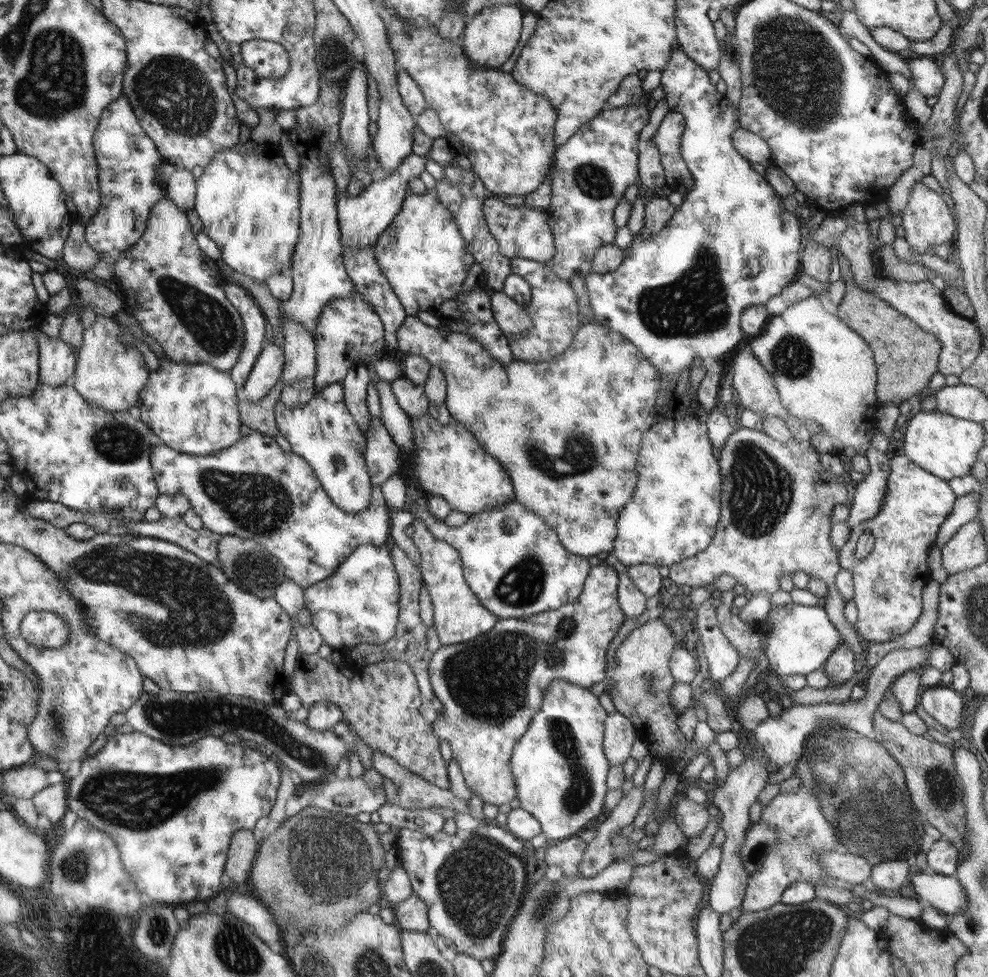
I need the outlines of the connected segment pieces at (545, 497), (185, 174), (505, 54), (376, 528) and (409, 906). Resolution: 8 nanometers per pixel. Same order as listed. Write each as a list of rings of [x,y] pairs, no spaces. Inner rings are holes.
[[[408,316],[396,334],[399,340],[399,348],[406,354],[415,354],[424,357],[431,366],[437,366],[445,374],[447,384],[447,397],[445,405],[451,414],[451,419],[462,424],[464,429],[471,432],[474,439],[482,446],[482,449],[494,457],[504,468],[514,485],[515,500],[524,508],[529,508],[536,516],[539,516],[552,530],[560,536],[562,547],[570,552],[570,555],[582,557],[597,556],[600,553],[612,553],[615,538],[617,537],[617,522],[620,512],[630,502],[632,493],[636,489],[637,462],[640,443],[644,432],[648,432],[660,418],[656,412],[656,399],[661,388],[661,376],[656,367],[648,360],[642,351],[625,336],[613,331],[596,320],[584,321],[575,334],[572,344],[562,354],[545,362],[529,363],[520,359],[512,359],[509,363],[502,364],[469,334],[450,332],[444,328],[432,327],[424,324],[417,316]]]
[[[171,167],[164,180],[164,188],[169,199],[174,201],[178,209],[184,212],[194,209],[197,186],[190,170]]]
[[[498,5],[498,7],[486,7],[476,16],[466,18],[465,27],[461,36],[461,47],[474,65],[488,66],[488,69],[502,67],[520,40],[522,30],[522,16],[524,12],[516,5]]]
[[[252,431],[248,436],[242,436],[242,439],[238,440],[238,443],[234,444],[233,447],[226,448],[220,452],[214,452],[214,454],[210,456],[190,455],[189,453],[177,452],[176,449],[170,448],[170,446],[166,444],[156,444],[153,448],[151,463],[153,465],[154,474],[156,474],[158,489],[161,490],[163,495],[174,496],[176,494],[183,494],[190,503],[190,509],[202,519],[203,527],[212,532],[218,533],[219,535],[241,536],[242,538],[258,542],[262,548],[267,552],[270,552],[270,555],[274,556],[280,562],[283,566],[286,578],[293,580],[303,589],[332,576],[334,572],[337,571],[337,568],[340,567],[350,555],[357,551],[358,547],[361,547],[364,544],[382,547],[386,540],[388,540],[388,530],[390,530],[389,508],[385,503],[385,495],[381,491],[381,487],[372,485],[372,504],[370,508],[358,512],[358,514],[346,512],[342,508],[338,508],[338,506],[330,500],[328,493],[322,489],[317,474],[314,473],[314,470],[306,460],[296,455],[294,452],[284,452],[284,450],[278,446],[274,438],[264,435],[262,432]]]
[[[414,894],[408,901],[392,905],[392,908],[396,923],[400,924],[404,931],[425,932],[434,939],[439,936],[439,932],[429,924],[426,904]]]

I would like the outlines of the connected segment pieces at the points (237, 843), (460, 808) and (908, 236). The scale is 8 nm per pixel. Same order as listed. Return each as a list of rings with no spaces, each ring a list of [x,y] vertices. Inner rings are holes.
[[[251,830],[238,831],[229,844],[229,862],[226,863],[228,880],[234,884],[242,884],[253,868],[254,856],[258,850],[258,842]]]
[[[374,750],[373,768],[384,778],[391,780],[398,786],[397,804],[408,810],[424,810],[433,806],[440,806],[454,811],[470,813],[468,801],[458,798],[450,789],[438,788],[435,784],[400,766],[379,750]]]
[[[918,182],[912,187],[909,194],[909,203],[906,204],[906,209],[902,211],[901,216],[900,232],[915,252],[924,254],[932,246],[944,244],[944,242],[953,243],[954,241],[957,223],[953,210],[948,208],[942,199],[942,195],[940,196],[940,194],[926,187],[923,183]]]

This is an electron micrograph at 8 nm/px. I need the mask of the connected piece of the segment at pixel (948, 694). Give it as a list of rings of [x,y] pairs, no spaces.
[[[950,686],[930,687],[922,692],[922,708],[946,729],[960,729],[966,700]]]

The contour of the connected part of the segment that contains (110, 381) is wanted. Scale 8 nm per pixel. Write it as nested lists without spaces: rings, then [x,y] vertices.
[[[97,316],[92,327],[83,330],[83,343],[77,352],[73,385],[88,404],[110,413],[129,411],[137,404],[138,394],[145,387],[150,372],[137,348],[118,342],[118,336],[126,332],[115,319],[116,316]]]

